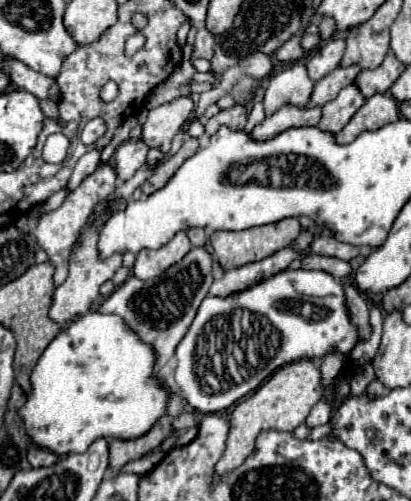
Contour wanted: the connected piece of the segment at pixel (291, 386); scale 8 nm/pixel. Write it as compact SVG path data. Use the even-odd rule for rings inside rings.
M299 360L281 366L269 380L265 380L253 394L243 398L235 410L229 416L229 438L227 448L221 460L215 466L215 472L219 476L235 470L245 462L245 458L253 452L255 438L263 430L281 430L281 432L293 432L299 424L305 422L311 408L321 400L323 386L321 386L321 372L313 366L311 360Z

